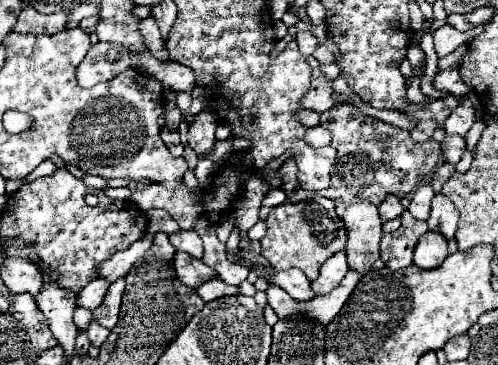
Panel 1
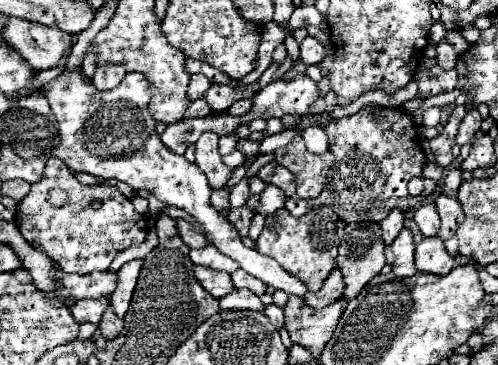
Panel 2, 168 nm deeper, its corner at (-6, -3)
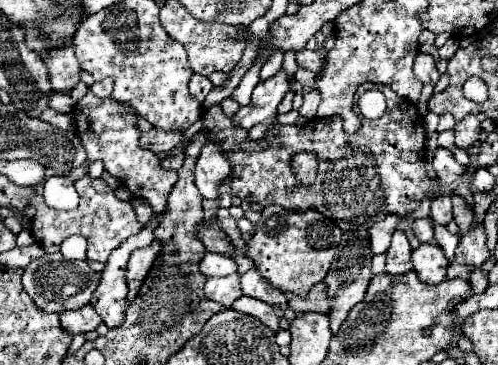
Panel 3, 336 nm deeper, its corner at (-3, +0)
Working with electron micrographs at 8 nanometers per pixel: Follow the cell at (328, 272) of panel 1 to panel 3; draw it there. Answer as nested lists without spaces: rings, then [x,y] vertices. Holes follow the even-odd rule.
[[[325,283],[313,285],[313,289],[309,291],[307,297],[289,295],[289,307],[295,311],[295,315],[303,315],[303,313],[327,313],[329,311],[329,297],[327,297]]]

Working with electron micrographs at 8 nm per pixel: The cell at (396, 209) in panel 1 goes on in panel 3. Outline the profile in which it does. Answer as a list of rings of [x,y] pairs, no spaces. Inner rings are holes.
[[[385,217],[383,221],[375,223],[371,229],[369,229],[369,245],[371,245],[371,251],[373,255],[377,253],[385,253],[389,249],[389,243],[391,243],[391,235],[395,231],[395,225],[397,225],[399,217]]]

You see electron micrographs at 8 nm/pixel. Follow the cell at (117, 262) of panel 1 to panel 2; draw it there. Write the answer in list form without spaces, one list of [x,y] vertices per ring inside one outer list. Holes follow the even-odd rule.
[[[60,272],[60,280],[64,280],[64,288],[68,288],[68,296],[74,300],[80,298],[100,298],[110,296],[118,286],[118,272],[90,272],[90,274],[66,274]]]

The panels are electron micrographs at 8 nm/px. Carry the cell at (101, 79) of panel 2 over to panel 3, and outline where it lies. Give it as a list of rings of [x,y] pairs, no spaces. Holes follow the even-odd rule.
[[[103,79],[103,81],[97,81],[91,85],[91,93],[99,99],[107,99],[111,95],[111,91],[113,91],[113,81],[109,81],[109,79]]]

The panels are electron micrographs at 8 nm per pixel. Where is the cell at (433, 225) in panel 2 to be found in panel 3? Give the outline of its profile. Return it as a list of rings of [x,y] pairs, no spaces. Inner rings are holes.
[[[417,219],[413,221],[413,233],[415,237],[421,241],[421,243],[429,243],[433,239],[433,225],[431,225],[431,219]]]

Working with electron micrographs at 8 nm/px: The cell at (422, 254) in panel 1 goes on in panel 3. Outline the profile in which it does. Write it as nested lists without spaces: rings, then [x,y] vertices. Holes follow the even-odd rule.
[[[421,243],[413,251],[413,269],[417,277],[427,285],[437,285],[445,279],[447,273],[447,259],[443,255],[443,249],[439,245]]]

